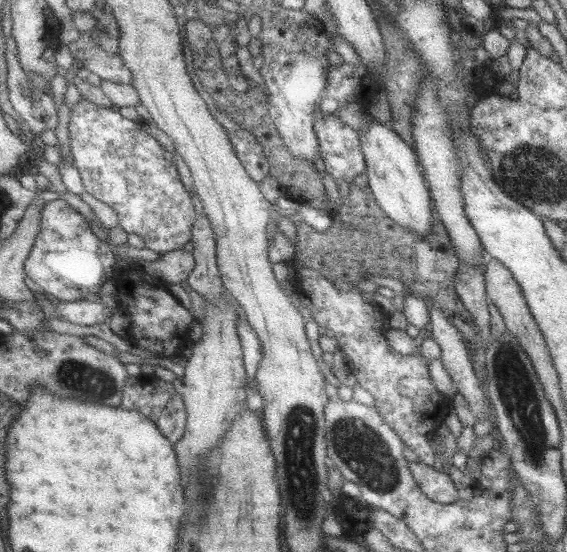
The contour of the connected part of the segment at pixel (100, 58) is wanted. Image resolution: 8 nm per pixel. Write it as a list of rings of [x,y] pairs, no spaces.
[[[82,33],[79,40],[69,43],[69,51],[81,67],[84,67],[100,80],[133,85],[133,71],[124,63],[122,57],[112,55],[99,47],[92,33]]]

